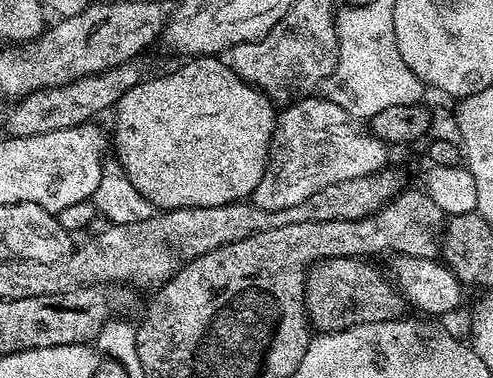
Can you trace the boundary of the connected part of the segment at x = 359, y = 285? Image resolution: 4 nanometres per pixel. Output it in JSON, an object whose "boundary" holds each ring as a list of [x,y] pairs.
{"boundary":[[[343,255],[337,259],[322,259],[307,268],[304,280],[304,304],[308,310],[308,322],[317,332],[345,331],[363,323],[377,322],[381,317],[399,320],[403,316],[401,314],[404,307],[406,308],[404,296],[396,288],[395,282],[385,272],[384,276],[372,263],[375,262],[364,257]]]}

